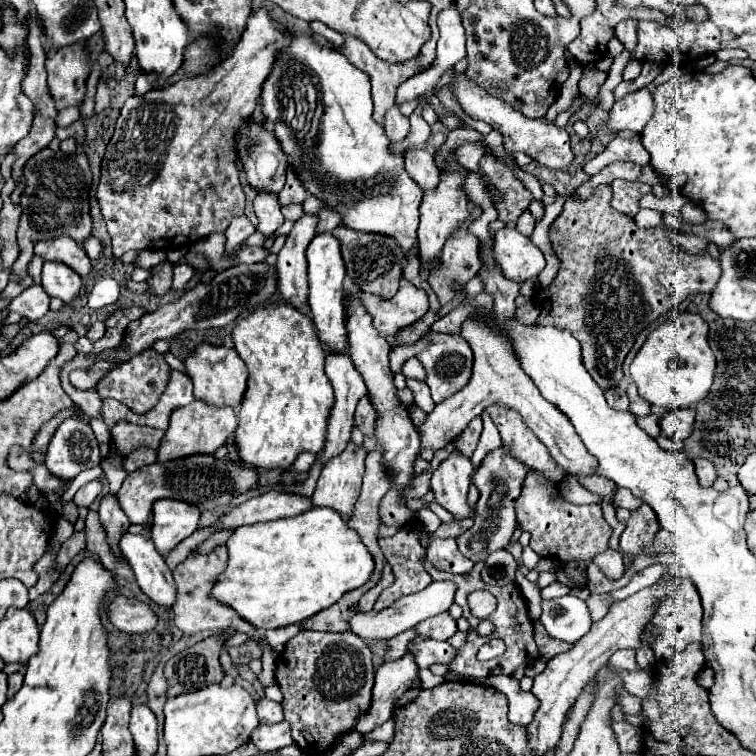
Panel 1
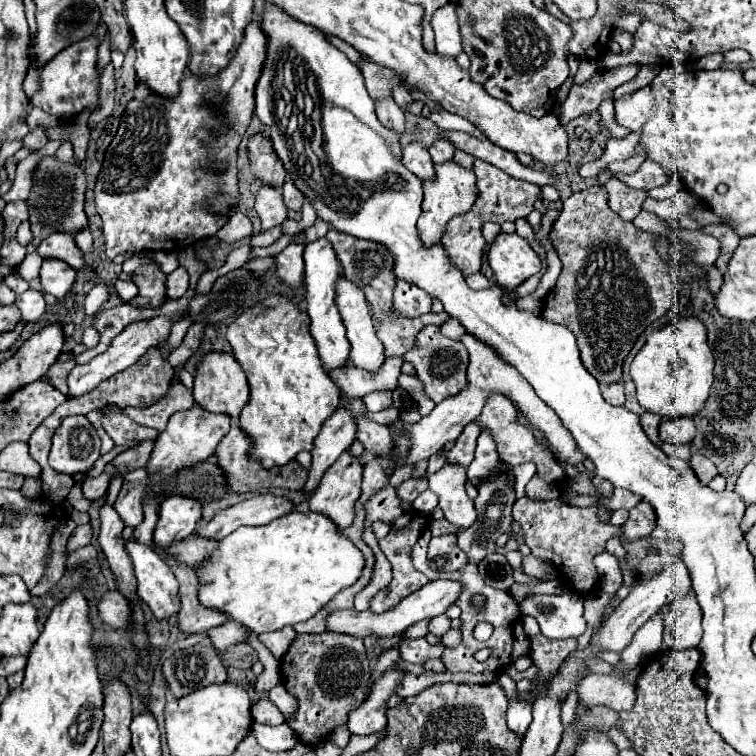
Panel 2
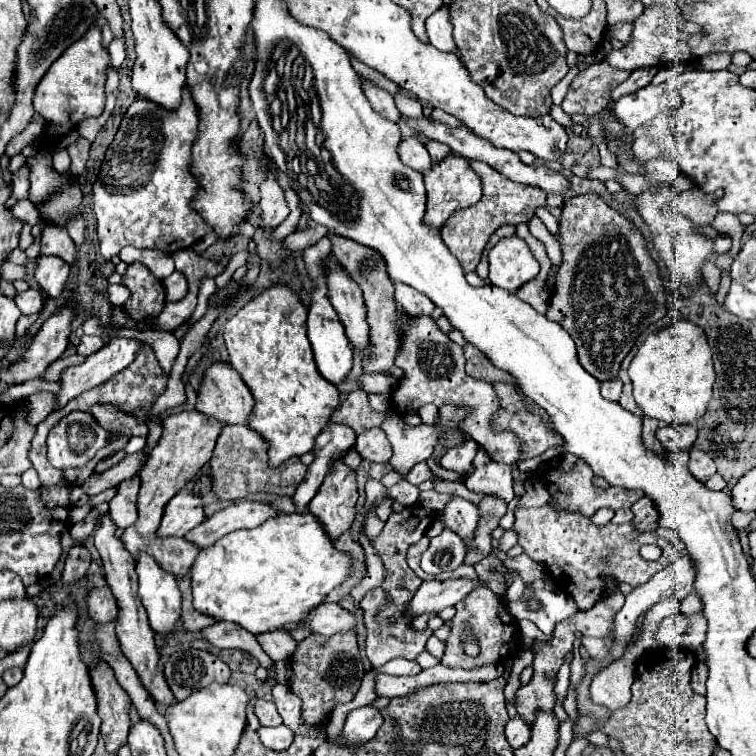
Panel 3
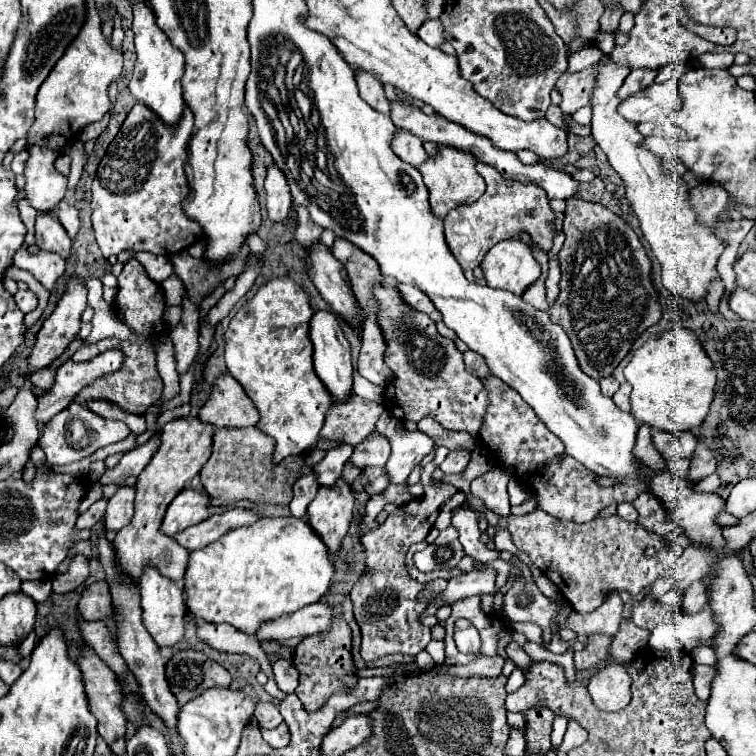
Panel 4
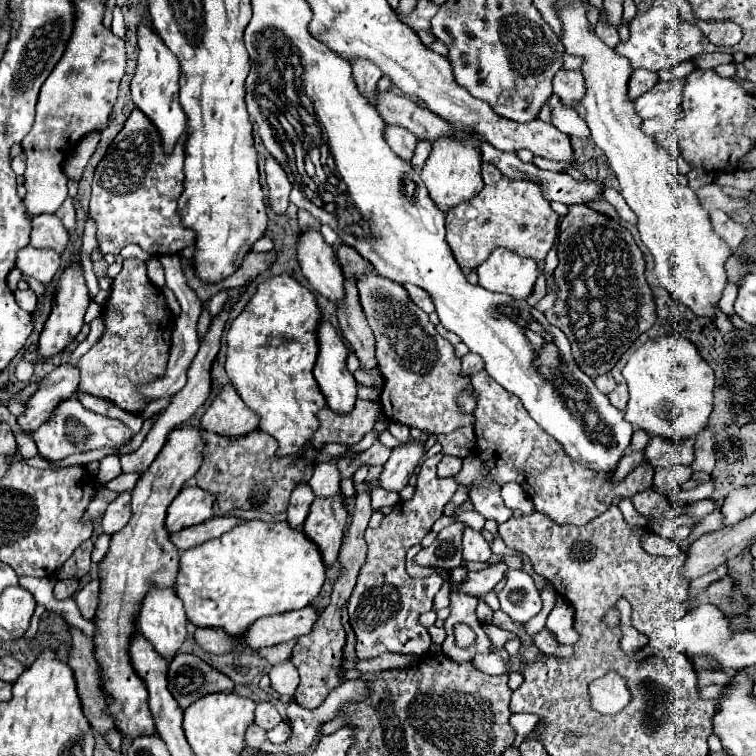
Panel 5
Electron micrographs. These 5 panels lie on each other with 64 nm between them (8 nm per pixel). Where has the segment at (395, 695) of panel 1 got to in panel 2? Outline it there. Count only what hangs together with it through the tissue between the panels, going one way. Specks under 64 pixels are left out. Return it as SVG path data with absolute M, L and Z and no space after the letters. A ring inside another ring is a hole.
M386 670L382 678L376 682L372 694L364 700L362 706L348 714L348 730L350 734L368 736L384 730L386 726L386 698L394 694L394 684L404 678L400 670Z

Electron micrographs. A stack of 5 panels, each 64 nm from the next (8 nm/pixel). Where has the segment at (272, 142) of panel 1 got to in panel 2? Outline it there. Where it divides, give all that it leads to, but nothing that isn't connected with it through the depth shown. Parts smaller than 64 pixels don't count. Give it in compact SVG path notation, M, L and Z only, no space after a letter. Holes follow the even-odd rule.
M256 134L256 136L250 138L248 158L250 158L250 166L252 166L254 174L264 184L282 186L286 172L284 172L284 166L280 164L280 160L276 160L276 156L272 152L272 144L270 144L270 140L266 136Z

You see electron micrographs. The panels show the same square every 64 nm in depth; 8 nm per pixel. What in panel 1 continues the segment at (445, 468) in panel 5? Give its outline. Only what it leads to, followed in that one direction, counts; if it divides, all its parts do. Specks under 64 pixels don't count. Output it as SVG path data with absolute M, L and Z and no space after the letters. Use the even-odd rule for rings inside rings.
M474 418L474 420L466 426L466 430L458 436L458 440L456 440L456 452L460 452L460 454L464 454L466 458L470 458L472 452L476 450L480 432L482 432L482 418Z

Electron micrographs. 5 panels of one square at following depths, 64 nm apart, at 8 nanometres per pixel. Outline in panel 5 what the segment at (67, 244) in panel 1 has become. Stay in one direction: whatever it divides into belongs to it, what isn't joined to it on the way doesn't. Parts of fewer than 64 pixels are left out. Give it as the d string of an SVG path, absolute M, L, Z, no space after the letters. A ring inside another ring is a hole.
M40 214L32 218L34 230L30 244L34 248L52 248L56 252L62 252L68 244L68 230L60 222L58 216L54 214Z

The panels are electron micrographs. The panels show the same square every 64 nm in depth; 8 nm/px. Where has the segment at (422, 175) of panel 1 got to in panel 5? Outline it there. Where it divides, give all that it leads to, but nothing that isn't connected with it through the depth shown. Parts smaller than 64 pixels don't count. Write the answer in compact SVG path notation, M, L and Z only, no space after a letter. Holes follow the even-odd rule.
M386 124L384 140L406 162L410 162L410 158L414 156L414 148L418 144L418 140L416 140L416 136L412 136L412 132L408 132L406 128L400 128L400 126L392 126L392 124Z

